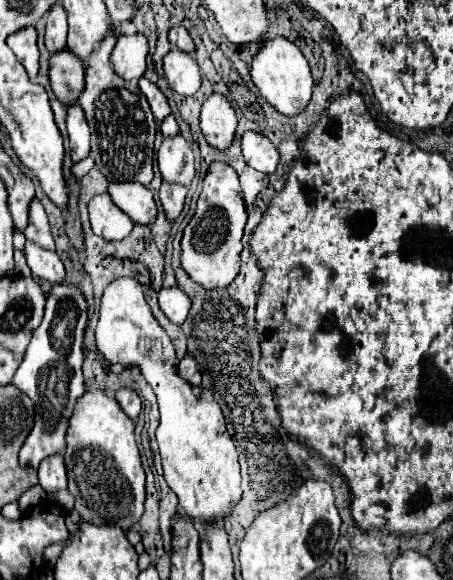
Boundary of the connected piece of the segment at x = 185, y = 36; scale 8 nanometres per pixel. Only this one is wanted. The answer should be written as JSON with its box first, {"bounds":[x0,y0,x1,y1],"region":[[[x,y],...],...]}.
{"bounds":[168,24,196,52],"region":[[[182,24],[172,26],[172,30],[170,30],[168,38],[170,38],[170,42],[172,42],[172,44],[176,44],[182,52],[194,52],[194,48],[196,48],[196,46],[194,46],[194,40],[190,38],[188,30],[186,30]]]}

